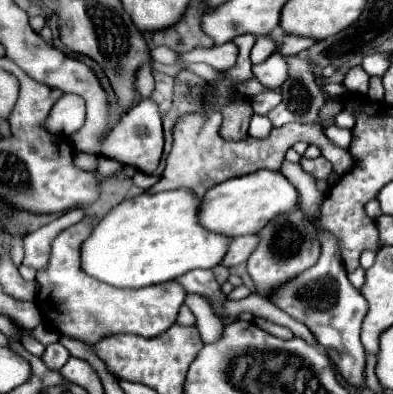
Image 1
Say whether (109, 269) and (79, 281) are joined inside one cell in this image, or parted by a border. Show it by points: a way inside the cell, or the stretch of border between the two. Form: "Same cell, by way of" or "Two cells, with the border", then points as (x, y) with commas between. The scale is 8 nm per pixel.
Two cells, with the border (99, 218), (97, 227), (81, 246), (81, 266), (89, 276), (117, 288), (130, 289), (141, 289), (177, 279)

